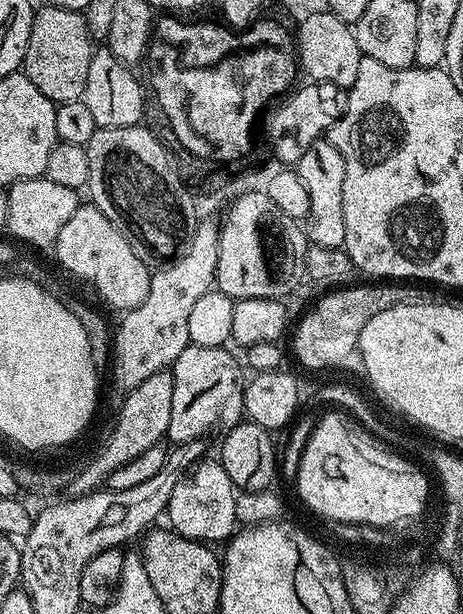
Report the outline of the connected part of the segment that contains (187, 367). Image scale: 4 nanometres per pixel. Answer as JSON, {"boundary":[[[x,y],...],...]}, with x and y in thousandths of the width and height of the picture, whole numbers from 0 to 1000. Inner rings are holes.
{"boundary":[[[408,557],[402,570],[384,577],[384,583],[371,591],[367,601],[376,616],[376,650],[367,655],[367,694],[363,695],[361,715],[374,717],[374,725],[387,726],[406,723],[415,717],[430,717],[447,712],[449,702],[477,684],[484,694],[499,694],[512,689],[514,678],[501,671],[484,671],[521,656],[523,651],[523,617],[518,619],[518,593],[492,575],[490,565],[428,564]]]}

